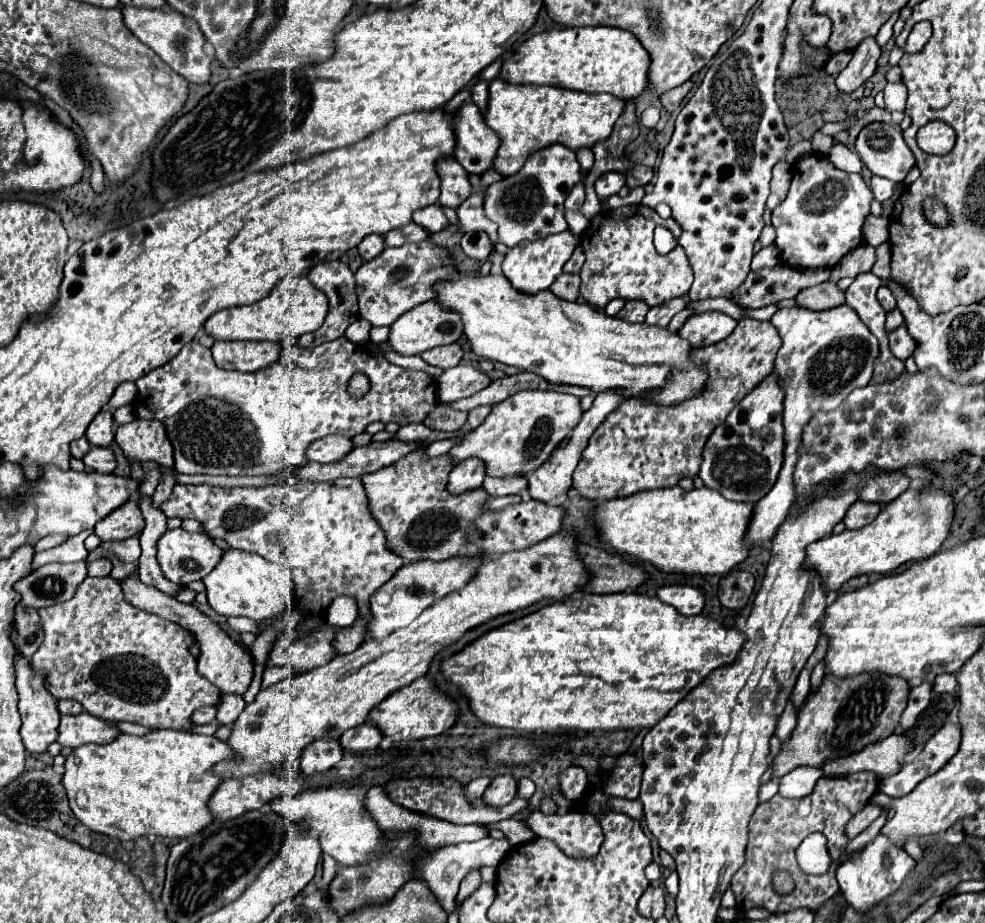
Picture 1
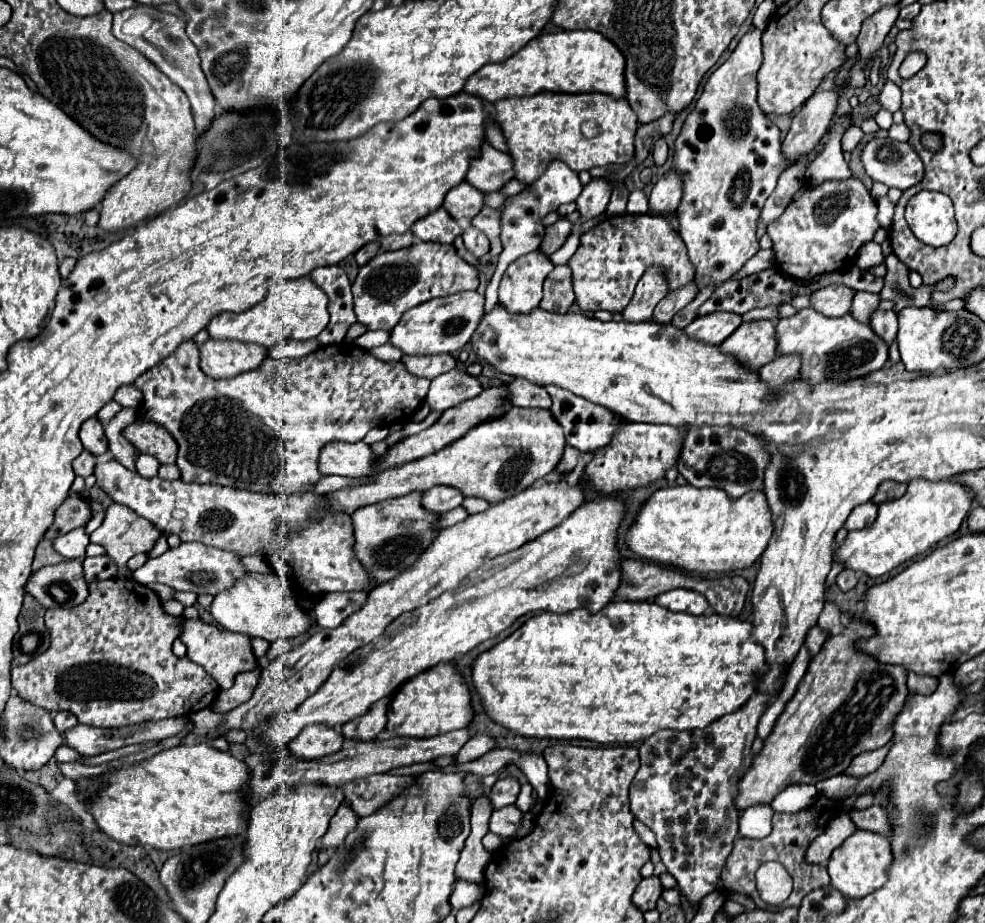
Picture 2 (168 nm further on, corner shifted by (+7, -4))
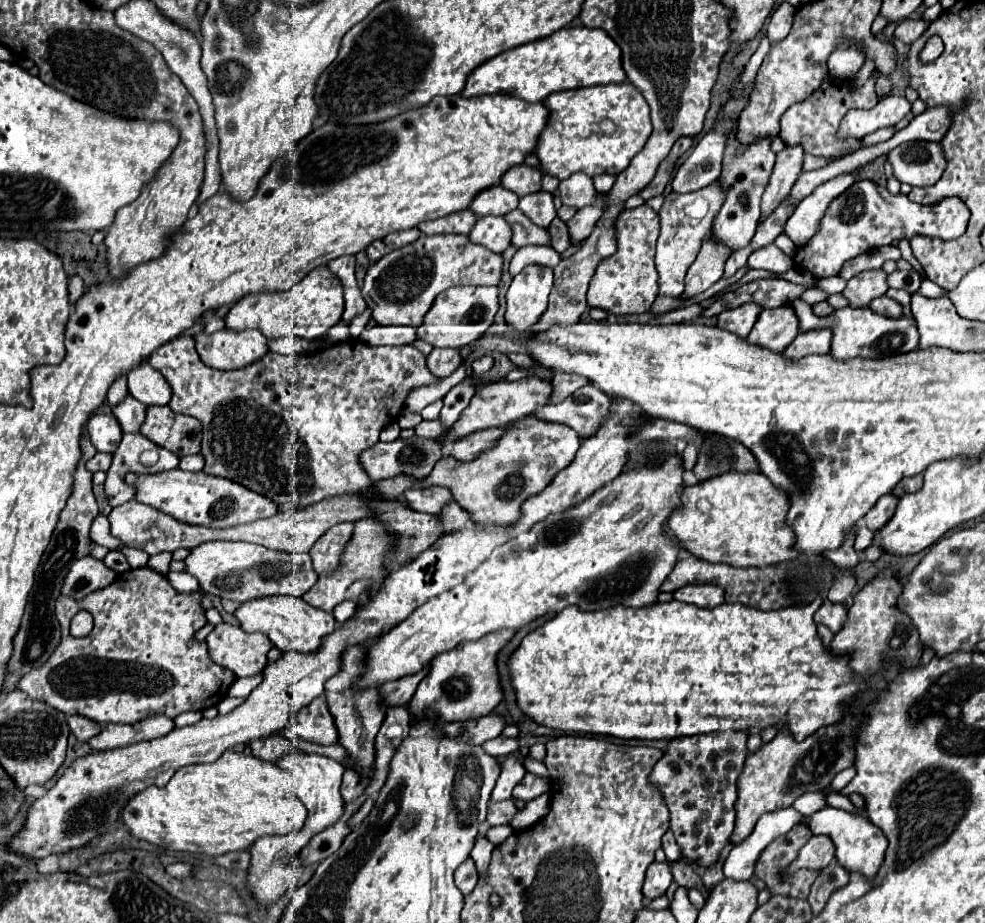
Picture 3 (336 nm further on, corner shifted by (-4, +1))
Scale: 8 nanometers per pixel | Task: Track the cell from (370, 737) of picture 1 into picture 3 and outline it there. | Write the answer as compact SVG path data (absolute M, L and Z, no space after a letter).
M429 664L427 668L411 674L411 676L403 676L403 680L395 680L395 682L387 682L381 688L381 698L383 698L383 708L387 706L405 706L411 696L415 694L417 684L427 676L429 672Z

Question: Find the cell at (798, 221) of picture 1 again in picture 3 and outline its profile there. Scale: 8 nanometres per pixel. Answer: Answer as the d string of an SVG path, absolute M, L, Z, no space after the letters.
M861 180L855 182L843 196L835 198L831 202L831 208L827 210L827 216L823 218L823 224L813 240L809 240L807 246L797 248L795 252L795 268L809 270L817 278L829 278L837 276L841 272L841 266L857 258L863 252L869 252L873 248L881 248L899 240L911 240L913 236L937 236L941 240L953 240L959 238L969 222L969 208L959 200L941 200L939 204L931 208L923 208L921 204L911 202L903 194L891 194L887 188Z

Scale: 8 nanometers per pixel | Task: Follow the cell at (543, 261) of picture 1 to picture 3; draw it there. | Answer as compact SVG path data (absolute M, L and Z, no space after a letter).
M527 266L521 274L517 274L507 292L507 312L505 322L515 328L515 332L525 332L531 328L541 314L547 310L547 298L553 288L553 270L543 266Z

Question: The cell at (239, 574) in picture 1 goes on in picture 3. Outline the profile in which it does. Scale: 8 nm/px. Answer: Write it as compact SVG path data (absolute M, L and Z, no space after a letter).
M271 596L263 600L251 600L243 604L235 616L241 622L241 628L245 632L263 632L269 636L275 648L281 652L299 652L299 654L313 654L321 648L325 634L329 636L335 630L335 618L333 614L319 612L317 608L311 608L309 604L303 604L303 600L291 598L291 596Z

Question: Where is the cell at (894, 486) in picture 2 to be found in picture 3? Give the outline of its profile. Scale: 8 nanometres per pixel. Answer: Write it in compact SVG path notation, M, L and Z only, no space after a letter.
M915 476L915 478L907 478L907 480L901 480L897 486L895 486L895 496L901 498L903 494L909 494L909 492L917 492L919 488L923 486L923 476Z

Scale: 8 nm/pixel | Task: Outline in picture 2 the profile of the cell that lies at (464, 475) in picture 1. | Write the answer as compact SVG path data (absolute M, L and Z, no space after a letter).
M434 485L422 497L422 505L434 513L446 513L454 507L460 507L464 501L464 493L450 485Z

